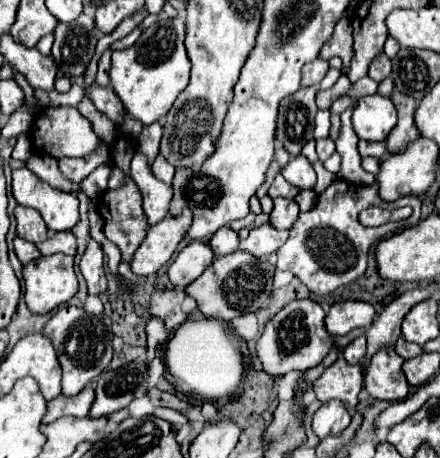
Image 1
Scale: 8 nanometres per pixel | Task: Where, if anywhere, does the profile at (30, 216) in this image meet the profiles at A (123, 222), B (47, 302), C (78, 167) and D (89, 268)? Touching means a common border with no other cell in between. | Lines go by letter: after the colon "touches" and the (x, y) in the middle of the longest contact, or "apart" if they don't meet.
A: apart
B: touches (26, 239)
C: apart
D: apart

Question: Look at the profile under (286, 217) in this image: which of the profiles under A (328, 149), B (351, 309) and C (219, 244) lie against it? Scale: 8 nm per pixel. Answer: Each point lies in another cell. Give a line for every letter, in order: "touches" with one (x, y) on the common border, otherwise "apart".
A: apart
B: apart
C: apart

